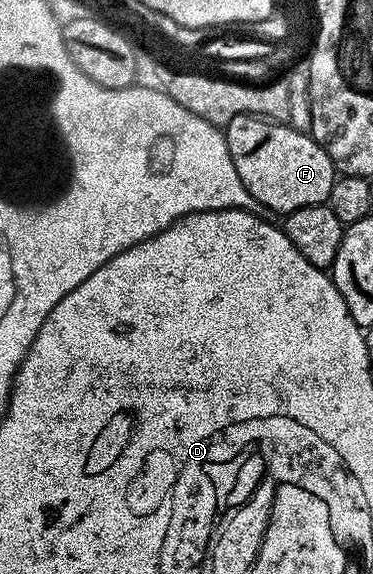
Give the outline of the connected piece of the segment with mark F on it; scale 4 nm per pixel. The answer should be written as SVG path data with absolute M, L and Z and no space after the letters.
M247 114L231 118L231 122L223 125L223 131L231 162L235 162L235 171L238 172L243 186L249 188L250 197L254 201L257 199L263 207L270 208L273 212L281 212L280 214L288 214L303 206L315 206L328 201L335 181L333 159L309 132L300 132L288 122L270 122L262 117Z

